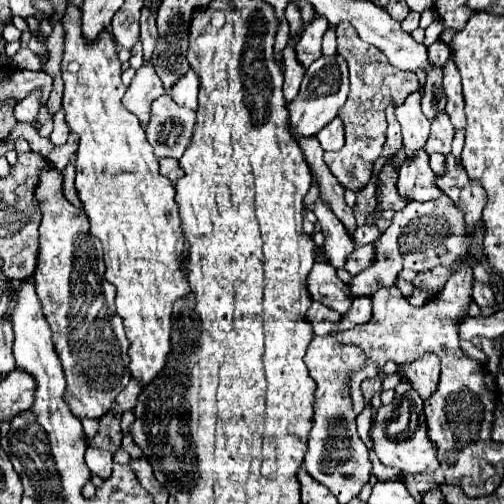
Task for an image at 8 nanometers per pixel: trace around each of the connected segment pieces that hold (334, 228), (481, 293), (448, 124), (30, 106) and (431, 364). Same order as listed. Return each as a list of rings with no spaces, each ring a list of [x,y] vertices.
[[[314,181],[304,199],[304,205],[316,213],[316,217],[322,225],[322,233],[324,233],[322,249],[324,249],[326,261],[332,263],[336,269],[342,269],[346,265],[346,257],[356,249],[356,245],[354,245],[348,229],[342,225],[342,221],[336,219],[336,215],[320,201],[318,187]]]
[[[474,281],[474,303],[476,303],[480,309],[490,307],[490,309],[498,311],[498,303],[496,303],[496,299],[494,299],[494,291],[492,291],[488,285],[480,283],[480,281]]]
[[[440,113],[440,117],[436,117],[436,121],[432,123],[432,129],[430,129],[430,137],[426,141],[426,153],[432,155],[432,153],[442,153],[442,155],[448,155],[450,149],[452,149],[452,139],[454,139],[454,125],[448,117],[448,113]]]
[[[34,89],[32,93],[28,93],[28,97],[24,97],[22,101],[16,103],[16,107],[14,107],[14,117],[16,117],[20,123],[28,123],[28,125],[36,127],[40,107],[42,107],[42,89]]]
[[[428,353],[428,355],[424,355],[422,359],[418,359],[414,363],[398,365],[398,371],[406,379],[412,381],[414,391],[422,399],[428,399],[436,391],[436,385],[438,385],[438,379],[440,379],[440,361],[434,353]]]

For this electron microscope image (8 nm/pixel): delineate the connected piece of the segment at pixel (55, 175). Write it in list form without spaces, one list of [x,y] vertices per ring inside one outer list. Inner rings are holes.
[[[58,169],[40,171],[34,193],[42,211],[36,293],[66,373],[66,403],[78,419],[100,419],[130,381],[128,339],[114,307],[114,285],[104,277],[102,245],[90,233],[88,215],[64,197],[62,185],[64,177]]]

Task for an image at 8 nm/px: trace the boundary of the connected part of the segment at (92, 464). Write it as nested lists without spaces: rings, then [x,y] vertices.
[[[86,449],[86,465],[90,467],[92,475],[98,475],[100,479],[108,479],[112,473],[112,455],[104,449]]]

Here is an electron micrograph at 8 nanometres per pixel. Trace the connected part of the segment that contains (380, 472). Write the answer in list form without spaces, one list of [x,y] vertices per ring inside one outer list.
[[[373,448],[369,450],[369,458],[372,462],[372,472],[377,477],[378,481],[384,482],[388,480],[401,481],[398,476],[398,471],[384,466],[376,456]]]

